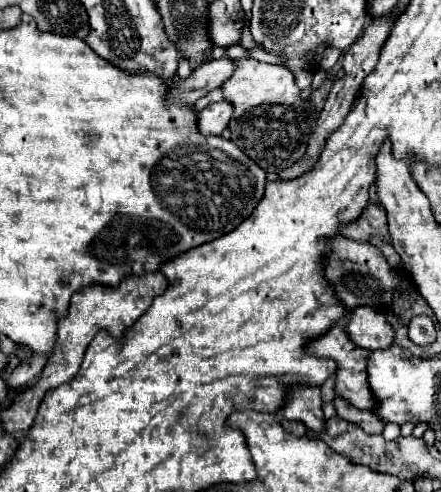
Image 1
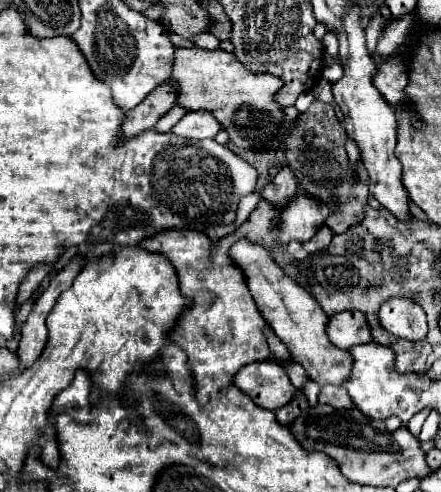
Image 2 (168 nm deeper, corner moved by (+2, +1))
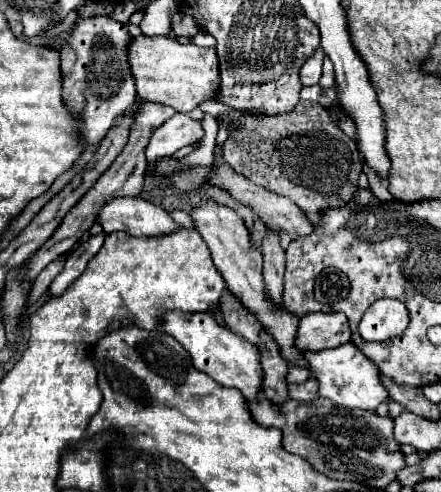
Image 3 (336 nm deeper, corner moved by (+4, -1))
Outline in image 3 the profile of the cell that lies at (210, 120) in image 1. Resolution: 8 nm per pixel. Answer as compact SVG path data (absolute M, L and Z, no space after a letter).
M175 114L165 124L161 124L145 148L147 162L155 164L159 158L175 154L183 146L195 144L203 136L199 120L193 120L187 114Z

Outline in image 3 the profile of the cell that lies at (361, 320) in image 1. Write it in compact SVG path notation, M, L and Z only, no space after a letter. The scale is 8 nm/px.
M311 312L299 320L295 348L323 350L351 342L351 330L345 314Z

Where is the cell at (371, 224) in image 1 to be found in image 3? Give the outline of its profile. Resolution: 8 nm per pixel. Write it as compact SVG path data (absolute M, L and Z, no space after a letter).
M299 100L293 112L281 116L269 118L233 112L227 116L217 116L217 122L229 128L229 138L223 146L225 162L231 164L237 172L243 172L255 184L281 196L289 196L289 200L293 200L305 212L305 216L309 216L311 224L321 222L321 210L349 204L349 200L353 198L353 192L357 190L357 178L363 168L361 154L357 152L355 142L347 138L337 124L333 124L333 118L329 116L329 112L325 112L321 104Z

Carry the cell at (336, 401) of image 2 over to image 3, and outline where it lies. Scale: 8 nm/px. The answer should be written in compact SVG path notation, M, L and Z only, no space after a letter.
M307 380L303 384L289 384L289 398L299 400L299 402L307 402L307 400L315 400L319 398L317 394L317 380Z

